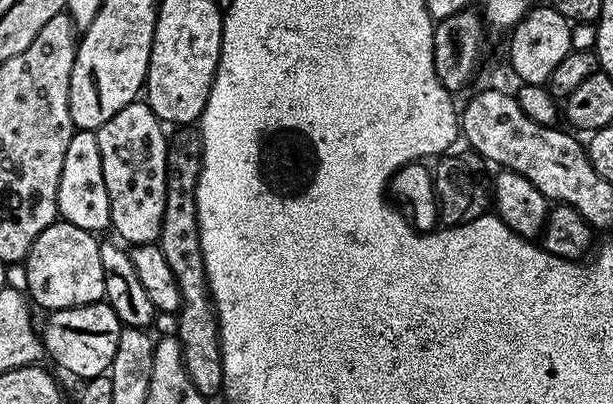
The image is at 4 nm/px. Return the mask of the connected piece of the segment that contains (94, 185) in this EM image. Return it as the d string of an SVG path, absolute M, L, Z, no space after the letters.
M74 130L63 157L63 173L59 177L57 213L64 222L79 225L79 229L101 233L110 226L111 201L107 197L107 181L103 181L103 161L99 161L99 141L96 131Z

